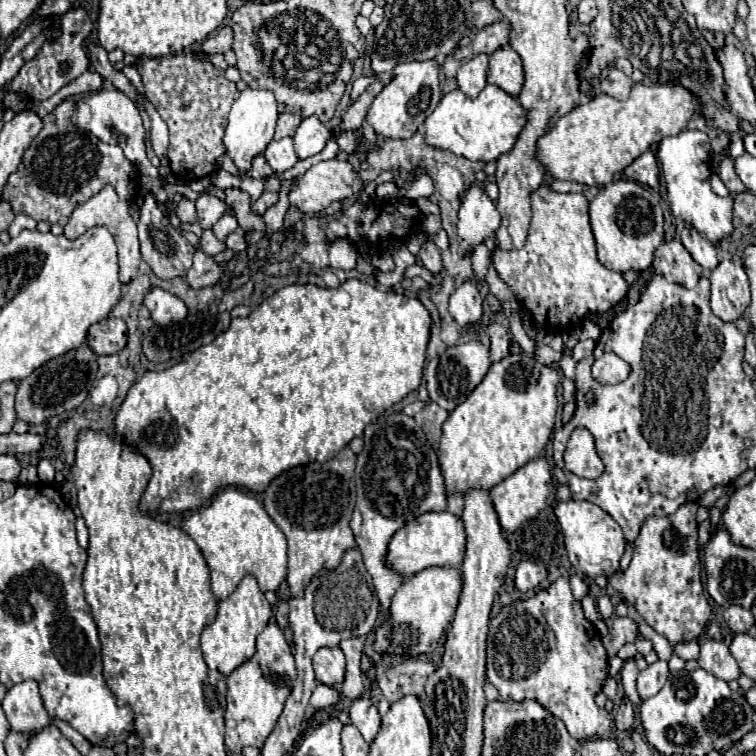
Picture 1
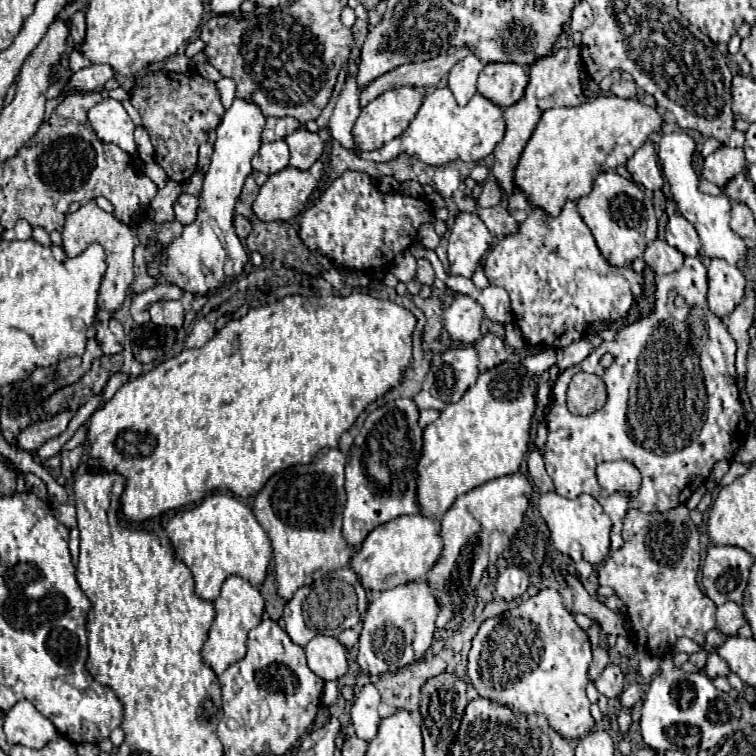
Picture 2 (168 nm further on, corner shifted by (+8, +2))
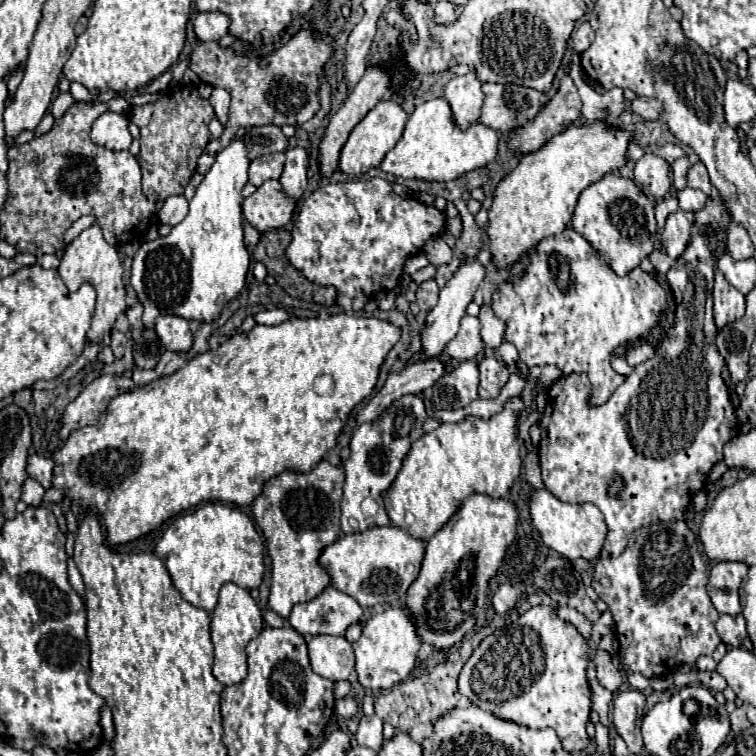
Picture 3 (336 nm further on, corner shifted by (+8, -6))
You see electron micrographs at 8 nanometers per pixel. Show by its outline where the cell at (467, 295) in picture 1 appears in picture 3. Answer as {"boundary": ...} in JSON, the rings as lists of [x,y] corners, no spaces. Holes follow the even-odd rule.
{"boundary":[[[464,315],[462,323],[460,323],[460,331],[448,343],[446,353],[456,361],[468,361],[468,359],[474,359],[482,349],[484,349],[484,343],[480,339],[480,321],[478,321],[478,317]]]}

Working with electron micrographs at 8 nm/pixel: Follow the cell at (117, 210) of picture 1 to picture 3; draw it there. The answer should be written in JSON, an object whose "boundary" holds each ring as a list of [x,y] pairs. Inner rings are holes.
{"boundary":[[[92,225],[88,229],[84,229],[64,251],[62,263],[58,267],[58,273],[64,281],[64,285],[70,291],[76,291],[80,285],[90,283],[96,289],[96,313],[92,317],[92,325],[90,331],[86,333],[86,339],[90,343],[102,343],[104,335],[112,329],[112,325],[116,323],[118,315],[126,311],[126,303],[124,303],[124,283],[122,283],[122,261],[120,261],[120,251],[118,247],[112,247],[104,241],[102,237],[102,229],[98,225]]]}

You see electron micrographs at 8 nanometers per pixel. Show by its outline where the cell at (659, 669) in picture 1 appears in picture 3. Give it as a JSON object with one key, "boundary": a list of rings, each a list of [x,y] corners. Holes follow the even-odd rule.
{"boundary":[[[636,689],[622,691],[612,701],[612,723],[616,733],[626,741],[630,753],[640,755],[642,751],[642,733],[640,721],[644,717],[646,695]]]}

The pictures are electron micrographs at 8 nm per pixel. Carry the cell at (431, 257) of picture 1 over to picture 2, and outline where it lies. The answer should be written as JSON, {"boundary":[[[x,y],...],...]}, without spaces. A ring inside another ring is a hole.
{"boundary":[[[418,257],[416,263],[418,263],[418,267],[416,267],[416,279],[422,285],[430,285],[432,287],[434,285],[434,269],[432,269],[430,261],[424,259],[424,257]]]}

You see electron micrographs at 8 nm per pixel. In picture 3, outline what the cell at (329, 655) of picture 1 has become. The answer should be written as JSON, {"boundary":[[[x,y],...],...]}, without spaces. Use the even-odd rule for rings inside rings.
{"boundary":[[[314,635],[308,637],[308,653],[312,669],[332,681],[348,679],[354,669],[352,643],[346,637],[334,635]]]}

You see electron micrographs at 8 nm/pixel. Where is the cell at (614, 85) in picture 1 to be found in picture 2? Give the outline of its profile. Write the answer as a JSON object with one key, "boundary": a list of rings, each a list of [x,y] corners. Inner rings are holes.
{"boundary":[[[620,79],[618,83],[614,83],[614,85],[610,87],[610,93],[614,93],[616,97],[636,97],[638,91],[636,91],[636,85],[634,85],[634,83]]]}

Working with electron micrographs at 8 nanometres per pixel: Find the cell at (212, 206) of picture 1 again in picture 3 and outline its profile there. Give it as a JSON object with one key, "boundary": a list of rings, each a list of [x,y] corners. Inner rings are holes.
{"boundary":[[[172,195],[164,201],[162,209],[158,211],[158,219],[160,223],[168,223],[168,225],[176,225],[180,223],[188,213],[188,201],[184,195]]]}

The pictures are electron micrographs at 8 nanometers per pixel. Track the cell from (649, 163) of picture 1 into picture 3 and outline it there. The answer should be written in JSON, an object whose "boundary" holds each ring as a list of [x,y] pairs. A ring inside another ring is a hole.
{"boundary":[[[644,153],[638,161],[636,161],[636,169],[634,169],[634,181],[642,187],[642,191],[648,197],[654,199],[662,199],[670,185],[670,165],[666,159],[652,155],[652,153]]]}

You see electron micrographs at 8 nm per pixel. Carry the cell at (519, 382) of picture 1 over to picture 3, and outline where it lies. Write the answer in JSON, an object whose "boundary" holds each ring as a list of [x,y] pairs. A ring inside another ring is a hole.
{"boundary":[[[514,397],[506,403],[504,411],[500,411],[498,415],[494,415],[488,421],[466,417],[462,423],[456,423],[456,425],[440,423],[438,429],[434,429],[432,433],[424,433],[418,441],[414,441],[402,461],[398,477],[382,493],[386,513],[392,521],[392,525],[408,531],[412,537],[416,537],[420,541],[428,541],[462,507],[462,501],[468,495],[480,493],[480,495],[488,495],[488,497],[506,497],[510,493],[514,479],[520,475],[520,467],[522,467],[520,445],[516,439],[516,421],[518,421],[518,413],[522,407],[524,407],[522,399]]]}

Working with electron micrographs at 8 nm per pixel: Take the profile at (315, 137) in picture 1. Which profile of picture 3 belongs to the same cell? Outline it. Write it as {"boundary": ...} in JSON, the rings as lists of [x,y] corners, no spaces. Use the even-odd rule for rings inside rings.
{"boundary":[[[300,147],[288,149],[284,171],[282,171],[282,177],[278,179],[286,197],[302,199],[302,195],[306,191],[306,185],[308,185],[306,169],[308,169],[308,153]]]}

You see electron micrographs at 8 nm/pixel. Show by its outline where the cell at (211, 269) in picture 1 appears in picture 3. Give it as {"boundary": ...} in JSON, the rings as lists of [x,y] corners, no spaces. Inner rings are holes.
{"boundary":[[[136,303],[134,307],[128,307],[126,317],[128,317],[132,329],[142,329],[142,307],[140,307],[140,303]]]}

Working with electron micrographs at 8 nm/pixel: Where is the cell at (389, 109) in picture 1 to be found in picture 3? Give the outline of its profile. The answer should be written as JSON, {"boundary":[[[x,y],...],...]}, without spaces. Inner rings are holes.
{"boundary":[[[380,101],[374,109],[368,111],[368,115],[352,129],[348,141],[344,143],[342,151],[340,151],[340,161],[338,161],[338,169],[346,175],[352,177],[360,177],[364,173],[368,173],[370,169],[378,167],[380,161],[384,159],[384,155],[398,143],[404,125],[406,125],[408,115],[404,113],[404,109],[394,103],[394,101]]]}

